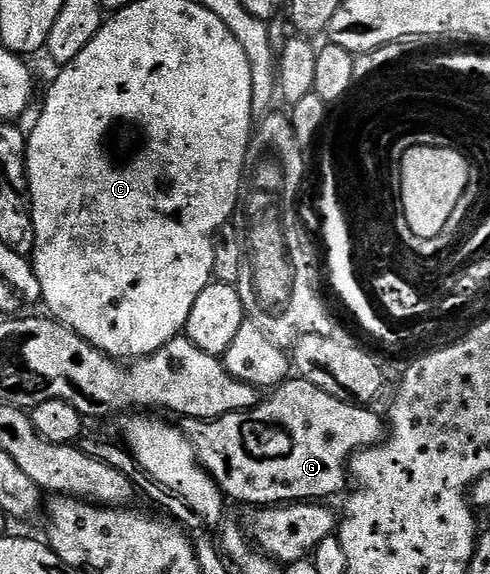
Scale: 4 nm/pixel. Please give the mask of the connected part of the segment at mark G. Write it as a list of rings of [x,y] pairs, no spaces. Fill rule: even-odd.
[[[301,376],[291,377],[273,391],[271,398],[263,397],[251,410],[225,414],[219,418],[182,418],[184,431],[198,457],[198,463],[214,478],[223,495],[231,503],[247,502],[253,508],[273,508],[311,500],[330,500],[348,486],[350,459],[359,450],[377,446],[384,437],[384,418],[374,408],[328,396],[316,384]]]

